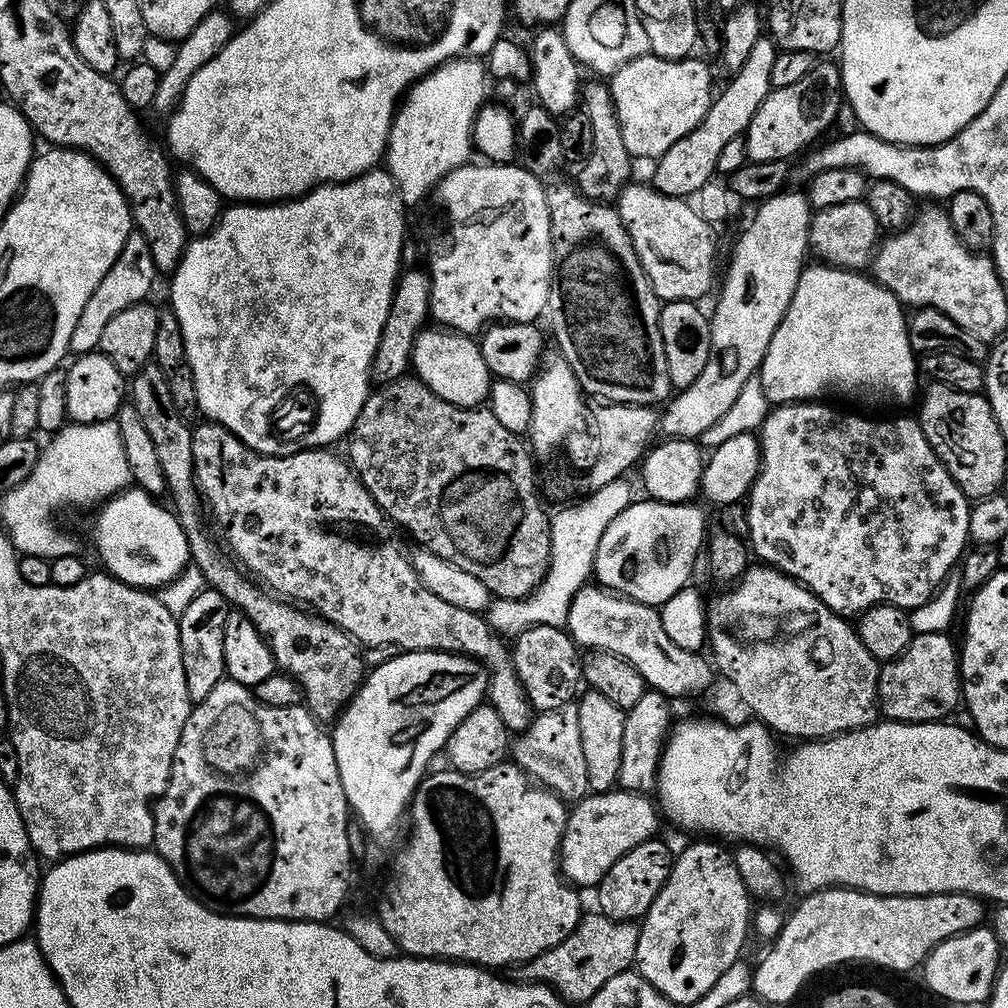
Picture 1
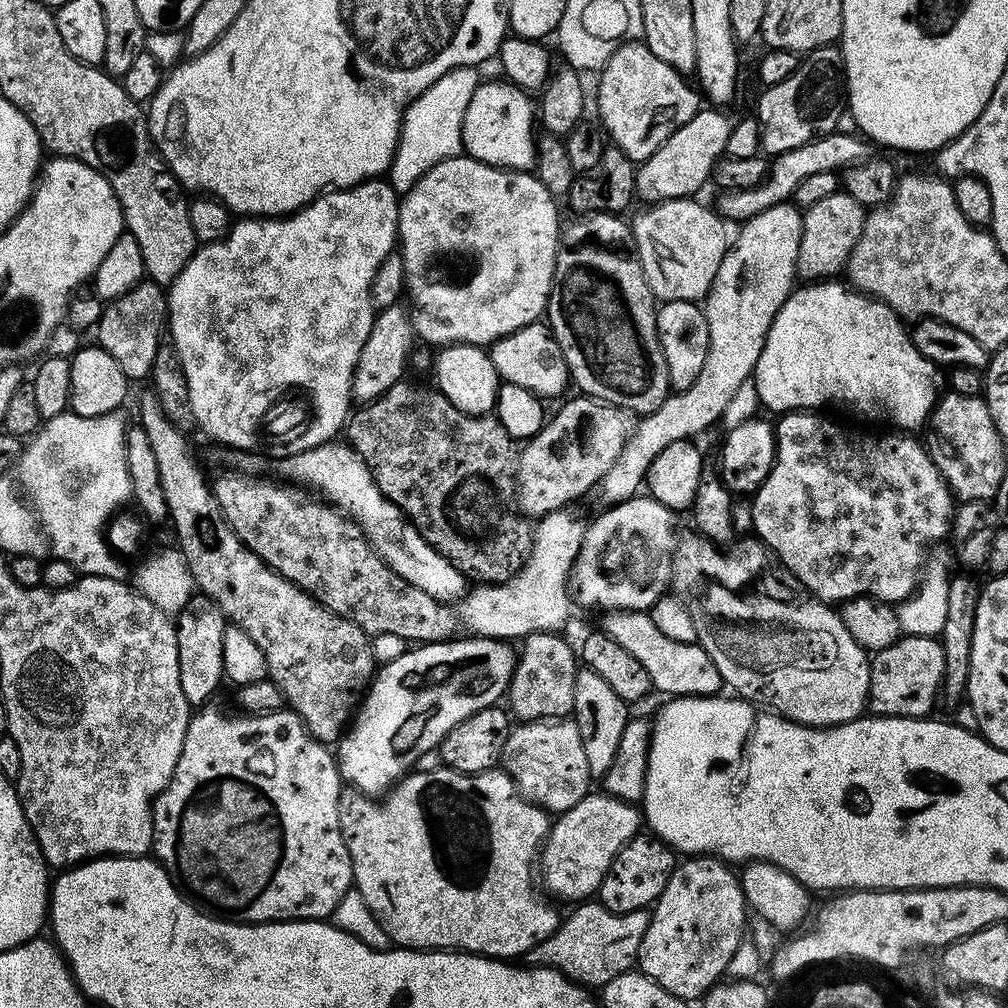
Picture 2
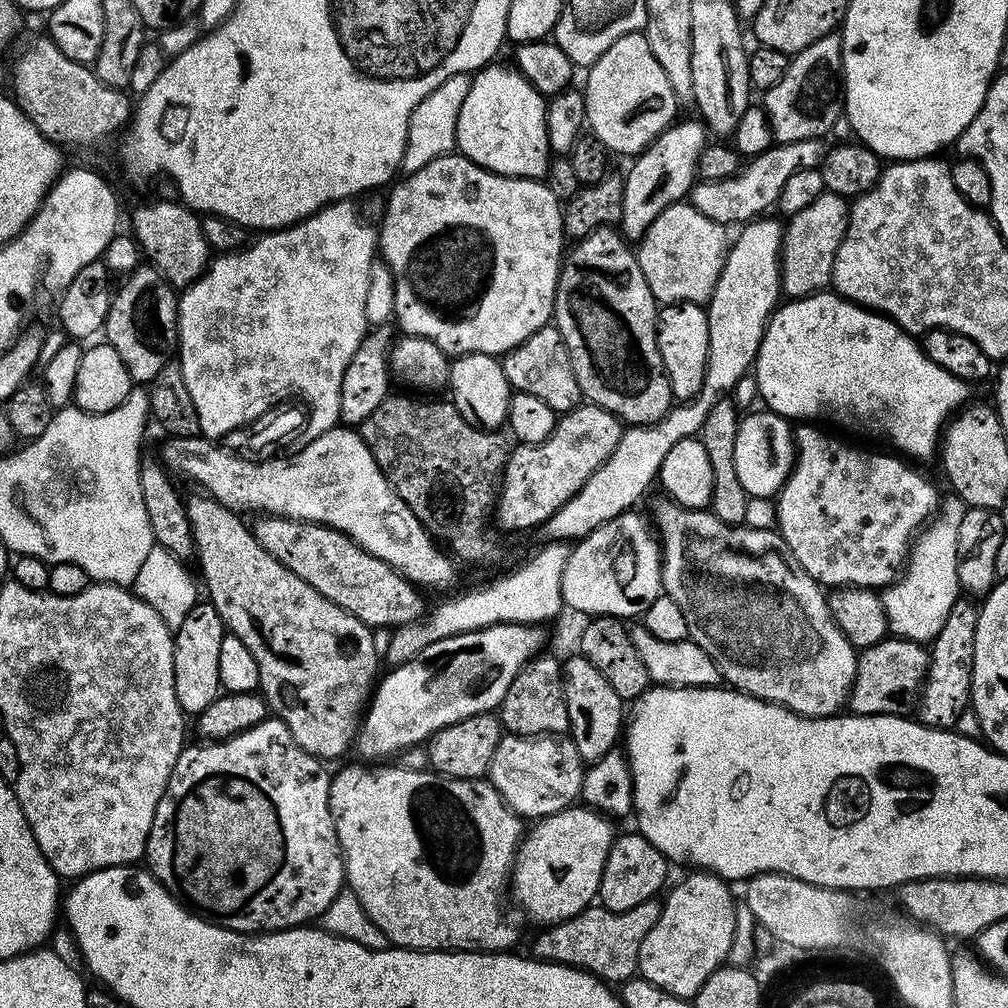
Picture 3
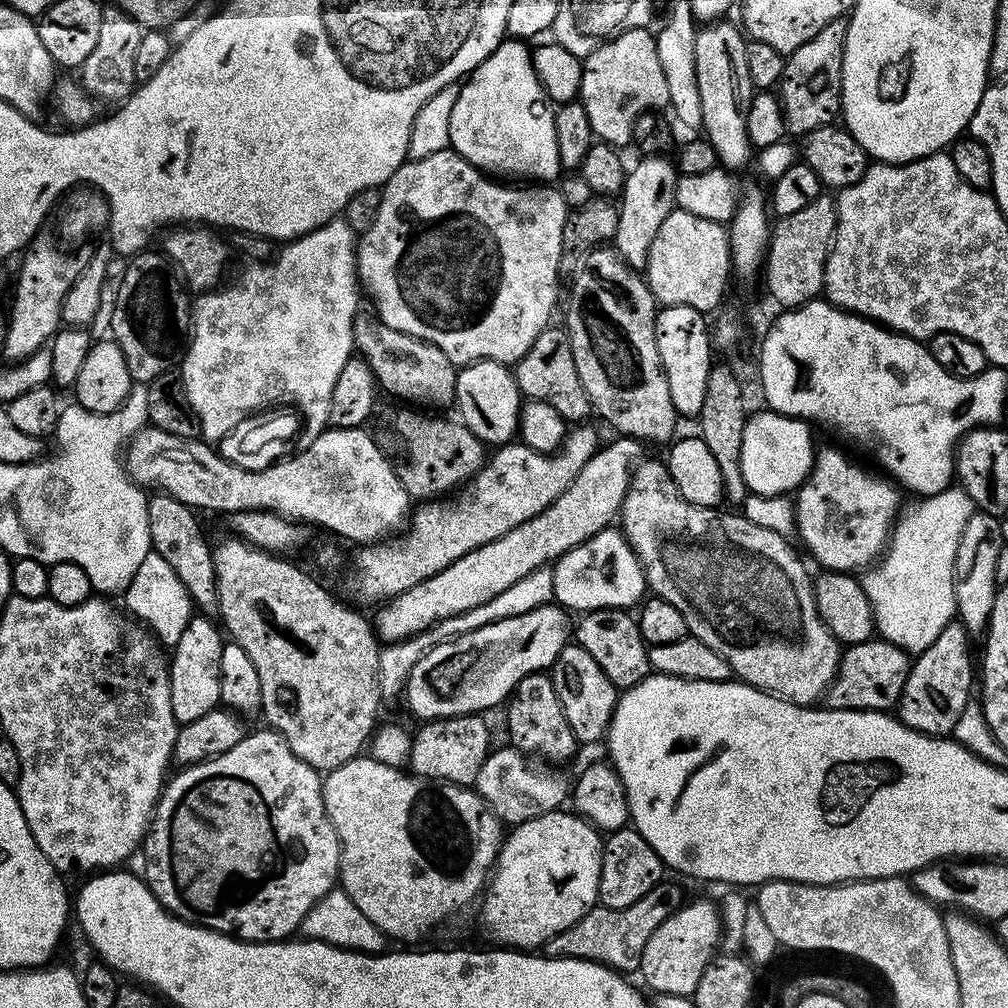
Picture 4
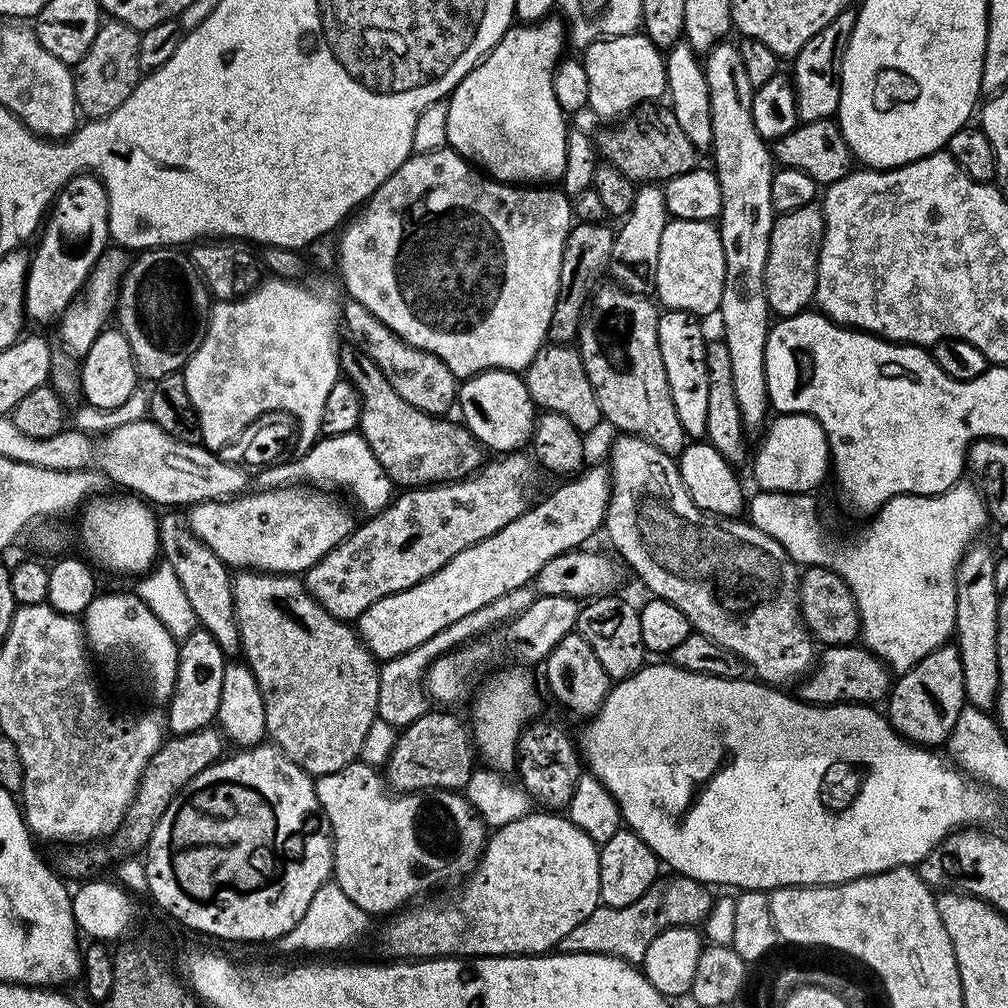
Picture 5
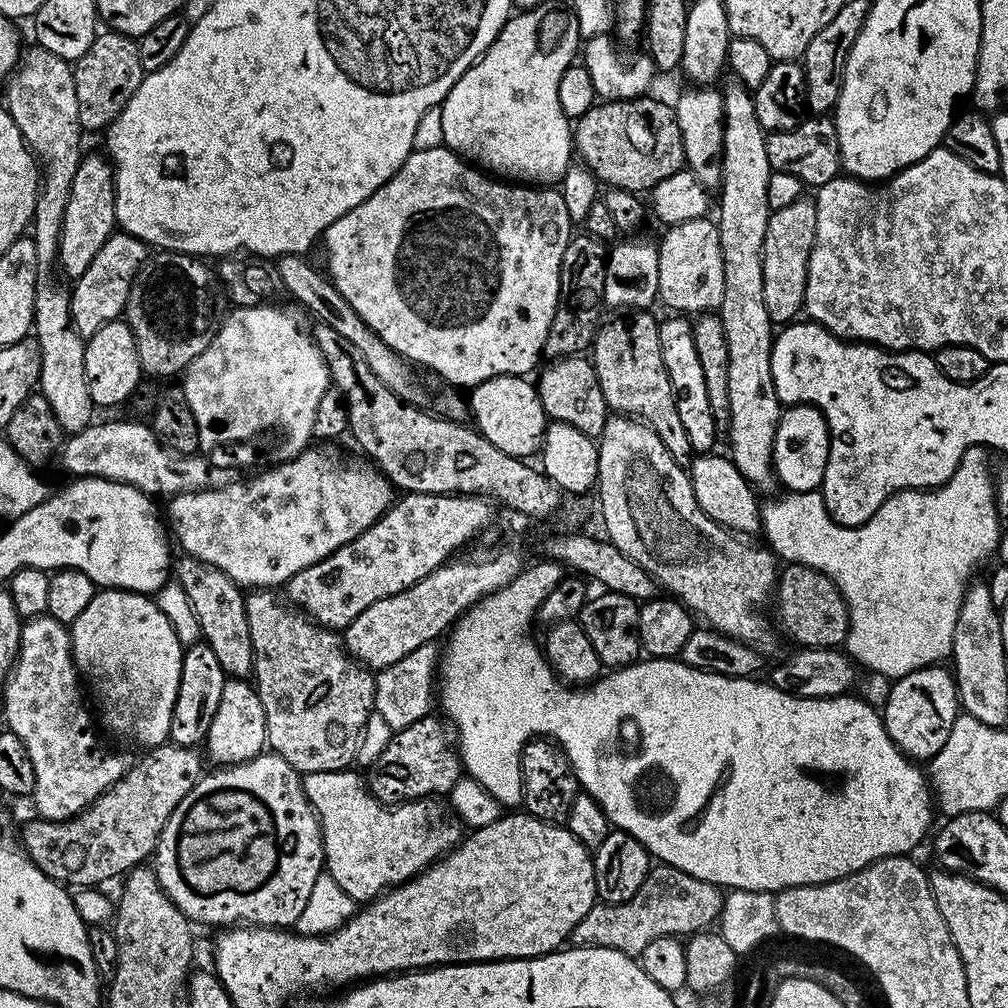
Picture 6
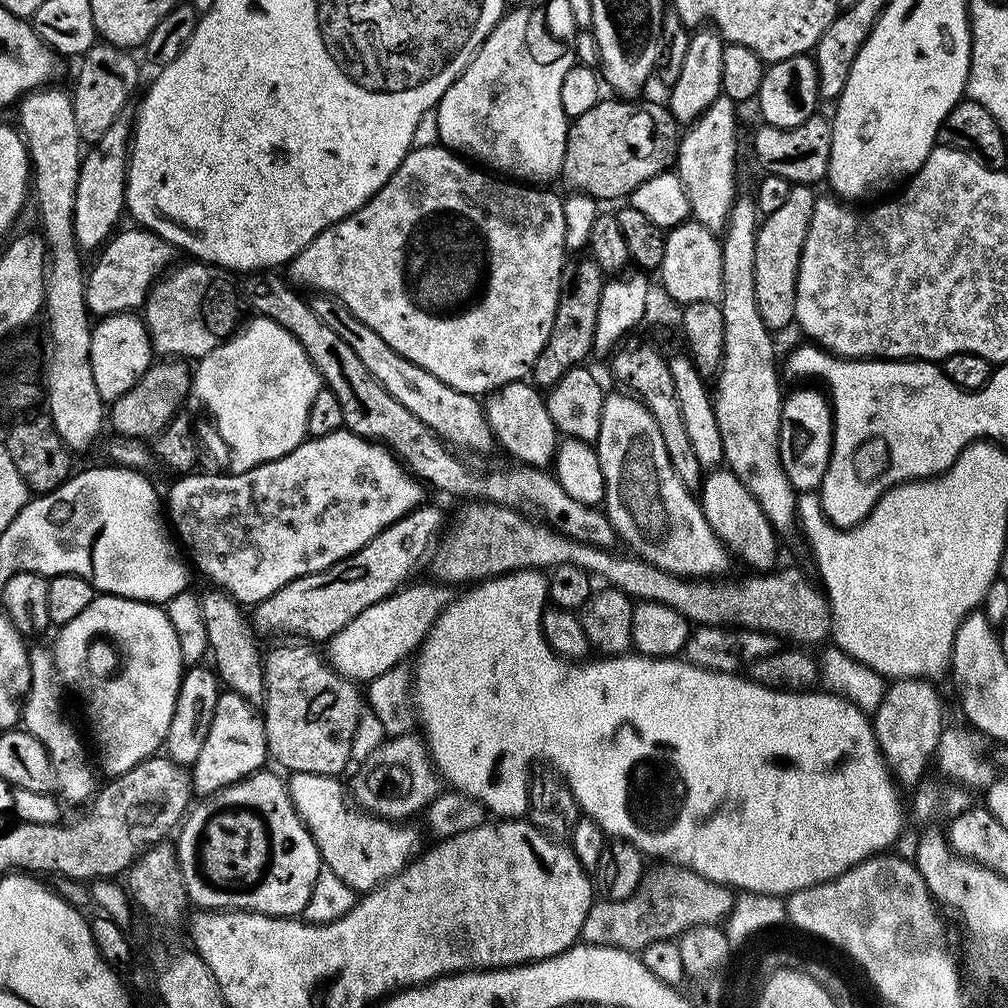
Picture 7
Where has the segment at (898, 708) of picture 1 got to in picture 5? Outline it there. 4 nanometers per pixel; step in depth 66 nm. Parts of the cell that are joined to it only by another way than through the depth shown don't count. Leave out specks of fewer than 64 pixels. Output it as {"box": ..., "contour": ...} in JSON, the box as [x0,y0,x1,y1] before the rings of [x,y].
{"box":[799,644,894,704],"contour":[[[834,644],[819,653],[811,672],[799,681],[799,699],[805,704],[862,704],[883,701],[894,683],[893,673],[873,652],[855,644]]]}

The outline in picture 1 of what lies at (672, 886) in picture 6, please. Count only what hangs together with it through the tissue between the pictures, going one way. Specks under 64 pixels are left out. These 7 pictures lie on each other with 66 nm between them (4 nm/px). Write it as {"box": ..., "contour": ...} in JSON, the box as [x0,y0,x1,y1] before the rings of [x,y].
{"box":[522,910,639,1005],"contour":[[[592,910],[589,916],[588,913],[581,915],[576,929],[566,938],[562,938],[562,942],[558,942],[558,946],[554,946],[550,950],[546,950],[542,954],[538,954],[526,961],[522,965],[523,979],[528,982],[548,985],[549,988],[554,989],[561,1000],[569,1005],[587,1005],[588,1001],[594,998],[594,994],[598,994],[598,990],[602,990],[602,986],[606,986],[606,982],[610,982],[610,978],[614,978],[614,974],[622,974],[635,965],[639,937],[639,923],[631,920],[612,920],[609,916],[604,915],[603,912]]]}

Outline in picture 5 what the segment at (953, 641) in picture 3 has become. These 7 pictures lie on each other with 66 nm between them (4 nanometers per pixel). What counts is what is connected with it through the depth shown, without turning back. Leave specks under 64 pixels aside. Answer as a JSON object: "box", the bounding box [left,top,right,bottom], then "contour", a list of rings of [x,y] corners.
{"box":[886,642,966,746],"contour":[[[949,642],[943,648],[926,654],[922,662],[903,673],[893,683],[886,697],[887,704],[886,719],[898,735],[917,746],[943,745],[966,705],[962,658],[955,643]]]}

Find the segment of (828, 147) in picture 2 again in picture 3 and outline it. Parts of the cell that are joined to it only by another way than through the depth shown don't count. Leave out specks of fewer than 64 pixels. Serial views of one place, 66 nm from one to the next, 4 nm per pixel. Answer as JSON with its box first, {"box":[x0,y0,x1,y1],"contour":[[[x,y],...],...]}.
{"box":[688,140,825,226],"contour":[[[803,140],[796,143],[775,143],[762,154],[753,157],[735,176],[722,180],[697,181],[688,200],[711,221],[725,226],[739,221],[742,224],[759,217],[766,208],[772,208],[781,193],[783,183],[795,170],[815,168],[824,158],[825,145],[820,140]]]}

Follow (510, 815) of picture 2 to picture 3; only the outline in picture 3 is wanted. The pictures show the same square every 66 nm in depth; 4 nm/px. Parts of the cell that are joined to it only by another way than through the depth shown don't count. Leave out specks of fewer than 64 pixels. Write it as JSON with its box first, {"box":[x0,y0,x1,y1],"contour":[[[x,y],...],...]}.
{"box":[328,763,526,952],"contour":[[[363,763],[360,764],[348,764],[340,773],[337,774],[337,776],[335,773],[335,775],[331,777],[330,794],[328,795],[330,814],[332,815],[334,826],[336,827],[340,848],[344,852],[344,875],[346,877],[347,887],[358,898],[358,902],[362,906],[362,910],[366,910],[366,914],[370,918],[370,922],[374,922],[374,926],[378,926],[378,930],[382,930],[382,934],[387,938],[389,945],[398,948],[410,948],[417,952],[507,952],[515,949],[515,944],[520,940],[520,932],[511,924],[510,921],[507,920],[506,917],[504,917],[504,896],[506,900],[506,893],[510,888],[512,865],[516,862],[516,851],[520,849],[520,841],[526,832],[525,821],[508,807],[507,802],[500,797],[498,790],[494,790],[494,786],[489,780],[487,780],[487,778],[481,778],[478,780],[459,780],[453,776],[442,776],[431,770],[421,770],[415,766],[409,766],[409,768],[376,768],[371,772],[370,769],[363,768],[363,766],[368,766],[365,766]]]}

